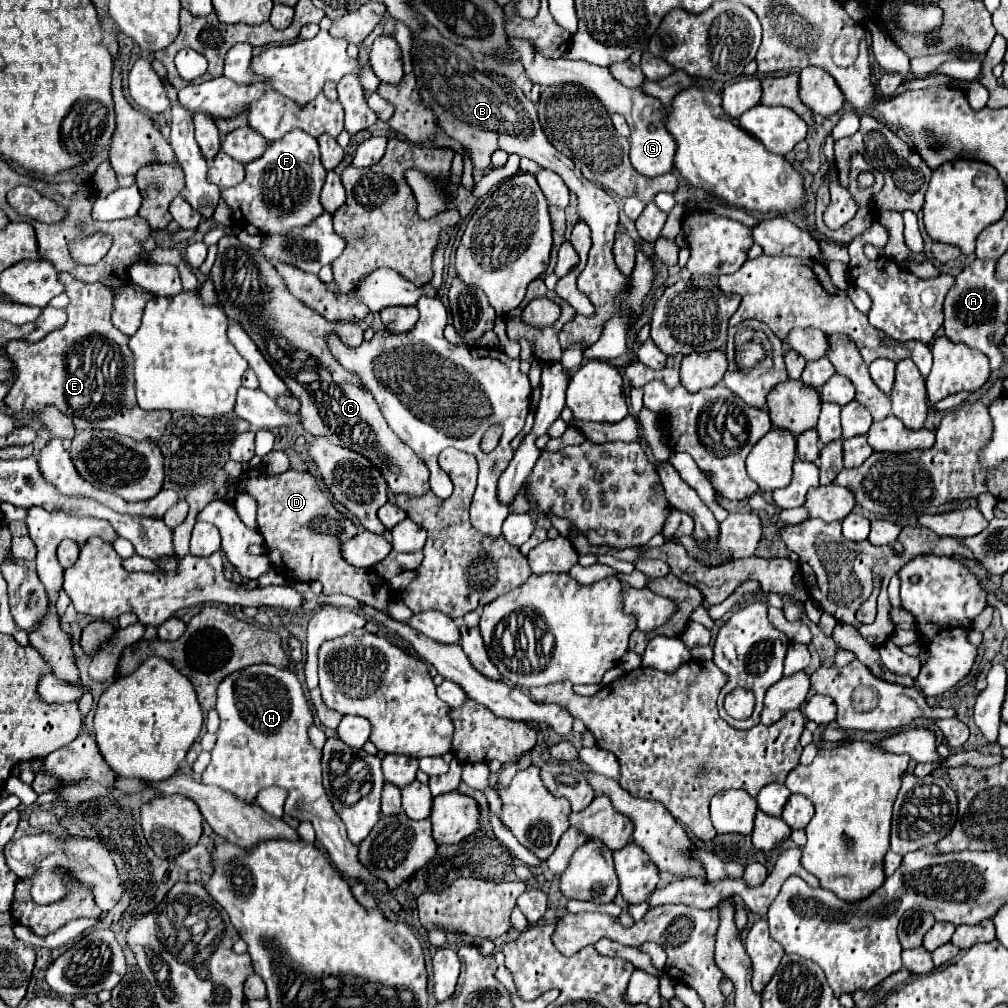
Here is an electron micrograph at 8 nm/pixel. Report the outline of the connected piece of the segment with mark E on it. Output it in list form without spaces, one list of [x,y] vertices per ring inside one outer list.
[[[60,274],[58,280],[64,284],[64,292],[68,294],[70,302],[66,306],[68,320],[62,328],[52,330],[40,342],[26,342],[26,340],[12,340],[8,356],[16,364],[18,378],[10,392],[6,394],[4,402],[12,412],[34,412],[42,410],[42,406],[50,404],[62,410],[68,418],[72,418],[76,430],[112,430],[116,434],[130,436],[134,440],[160,440],[170,420],[168,410],[142,410],[136,402],[134,392],[134,356],[128,346],[128,336],[122,334],[110,320],[114,308],[114,294],[106,286],[90,286],[74,280],[70,274]]]

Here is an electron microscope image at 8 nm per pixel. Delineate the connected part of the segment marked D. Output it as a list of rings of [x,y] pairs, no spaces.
[[[264,466],[260,468],[254,468],[254,470],[248,470],[246,474],[242,474],[240,480],[230,480],[223,470],[220,470],[212,482],[208,484],[202,484],[194,490],[188,492],[186,496],[186,502],[190,504],[190,512],[188,512],[188,518],[174,528],[174,552],[178,558],[184,558],[190,550],[188,550],[188,544],[190,544],[190,532],[192,532],[192,526],[196,522],[196,514],[198,510],[202,510],[208,502],[212,500],[224,500],[225,502],[235,502],[236,498],[242,494],[242,492],[248,492],[256,498],[258,502],[258,532],[262,534],[264,538],[264,544],[268,548],[268,558],[270,558],[270,564],[272,564],[272,570],[280,576],[286,578],[286,582],[312,582],[312,580],[318,580],[322,582],[324,586],[324,594],[330,596],[330,594],[346,594],[346,596],[352,596],[360,602],[366,602],[382,612],[388,612],[388,606],[390,602],[394,600],[394,592],[392,588],[388,586],[388,582],[384,578],[380,578],[372,568],[356,568],[352,564],[348,564],[342,554],[340,554],[340,546],[344,542],[348,542],[350,538],[356,536],[356,524],[352,520],[348,520],[346,516],[342,516],[330,502],[330,498],[326,496],[326,492],[322,490],[318,478],[314,478],[312,474],[308,472],[298,472],[298,470],[286,470],[284,474],[278,474],[278,476],[268,476],[264,472]]]

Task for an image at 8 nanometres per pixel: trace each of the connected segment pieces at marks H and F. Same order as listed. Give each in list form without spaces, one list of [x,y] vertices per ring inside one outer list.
[[[270,664],[248,666],[248,668],[238,670],[238,672],[226,676],[222,680],[222,684],[218,686],[216,710],[220,714],[220,730],[216,732],[218,740],[216,740],[214,750],[212,750],[212,762],[202,772],[202,784],[212,784],[212,786],[218,786],[222,790],[228,790],[238,800],[242,800],[246,804],[254,804],[258,792],[266,786],[280,786],[280,788],[288,790],[284,812],[288,816],[294,816],[298,820],[310,820],[314,824],[316,842],[328,852],[332,864],[346,878],[360,880],[364,884],[374,886],[376,892],[388,894],[386,882],[380,878],[374,878],[374,874],[370,874],[370,870],[366,870],[358,862],[358,856],[356,856],[358,846],[354,846],[348,840],[346,828],[344,828],[342,820],[338,818],[338,814],[332,810],[330,800],[324,792],[322,774],[320,774],[320,756],[322,754],[310,744],[310,738],[308,738],[308,728],[314,724],[314,712],[312,712],[312,708],[304,696],[304,690],[302,690],[302,684],[298,682],[298,678],[288,668],[282,670],[282,668],[276,668]]]
[[[292,130],[284,138],[272,142],[266,152],[246,164],[246,178],[234,188],[224,188],[222,198],[232,210],[234,224],[250,234],[288,234],[294,228],[306,228],[316,220],[324,208],[320,204],[320,190],[324,186],[326,170],[320,162],[316,138],[302,130]]]

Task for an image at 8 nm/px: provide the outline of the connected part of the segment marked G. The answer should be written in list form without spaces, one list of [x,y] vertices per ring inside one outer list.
[[[510,38],[510,48],[512,48],[510,58],[522,60],[522,64],[526,68],[526,76],[532,82],[542,84],[542,86],[564,86],[564,84],[582,86],[582,88],[590,90],[606,108],[612,108],[612,112],[622,114],[630,126],[630,132],[632,132],[630,134],[630,162],[642,176],[662,176],[662,174],[674,170],[676,140],[674,140],[674,136],[670,136],[670,132],[666,128],[668,110],[662,106],[662,102],[658,102],[658,98],[650,98],[642,90],[632,90],[632,88],[622,86],[610,74],[608,68],[594,66],[584,60],[568,60],[568,58],[550,60],[538,52],[534,52],[530,42],[524,42],[518,38]]]

